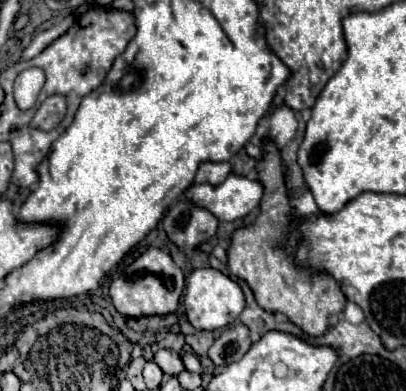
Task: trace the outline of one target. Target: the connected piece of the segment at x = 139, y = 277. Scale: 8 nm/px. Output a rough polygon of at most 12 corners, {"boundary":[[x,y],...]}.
{"boundary":[[149,248],[109,294],[121,316],[173,314],[185,276]]}

